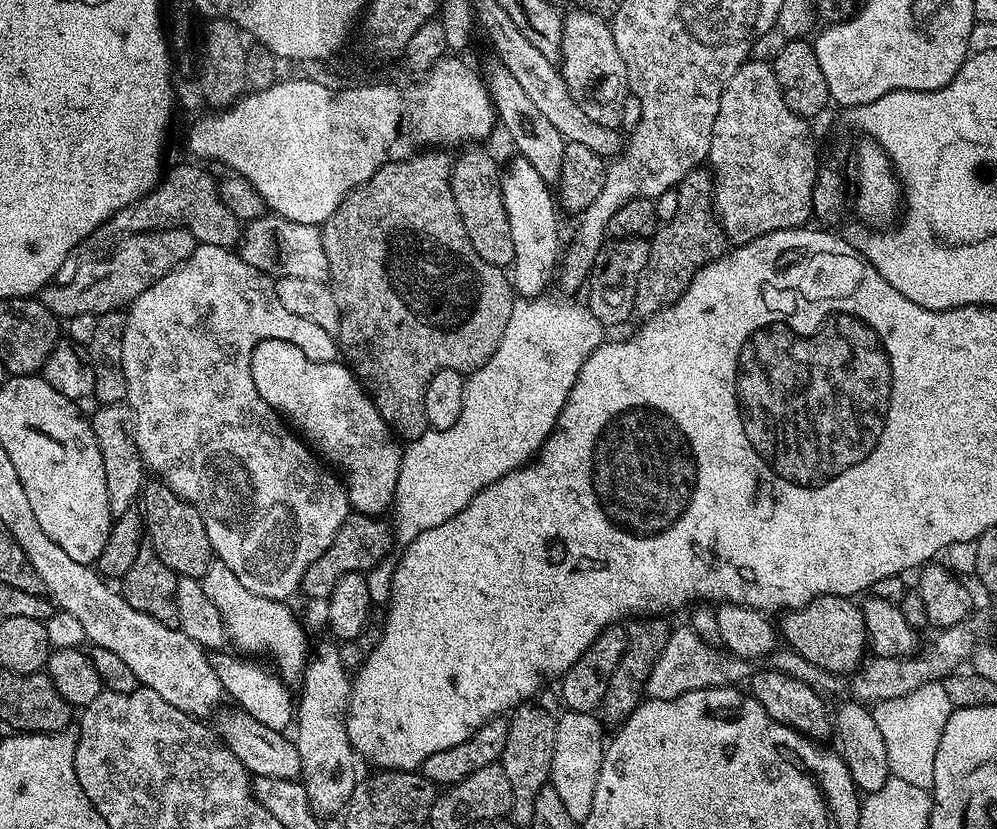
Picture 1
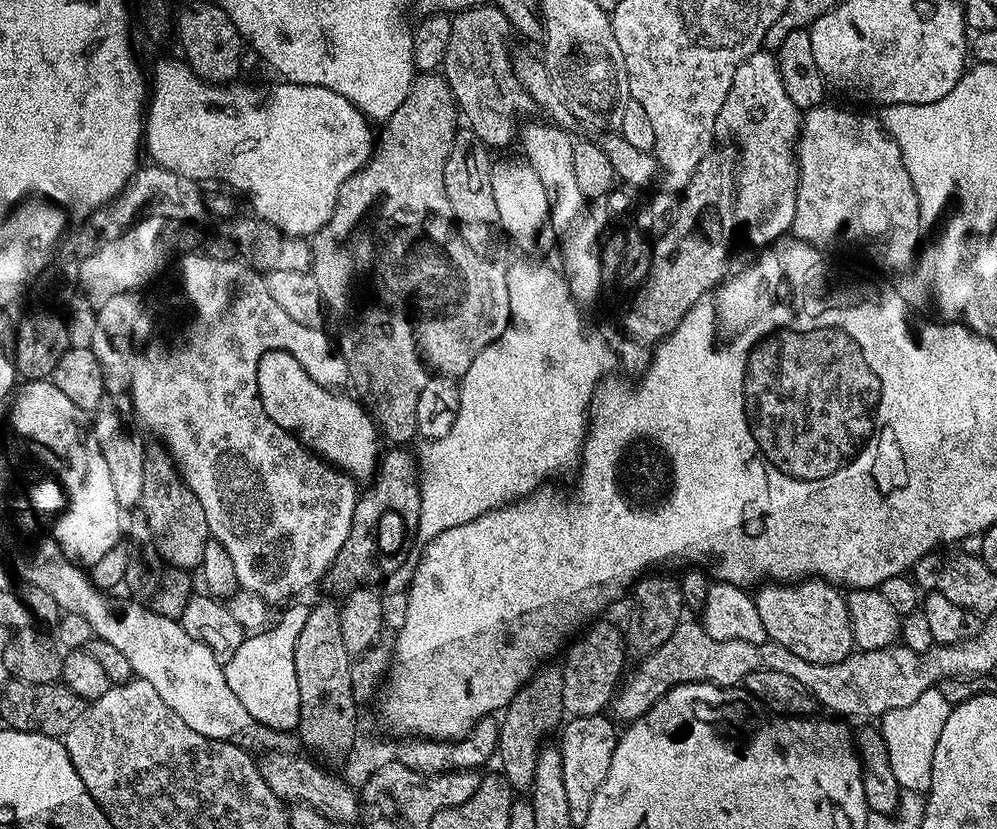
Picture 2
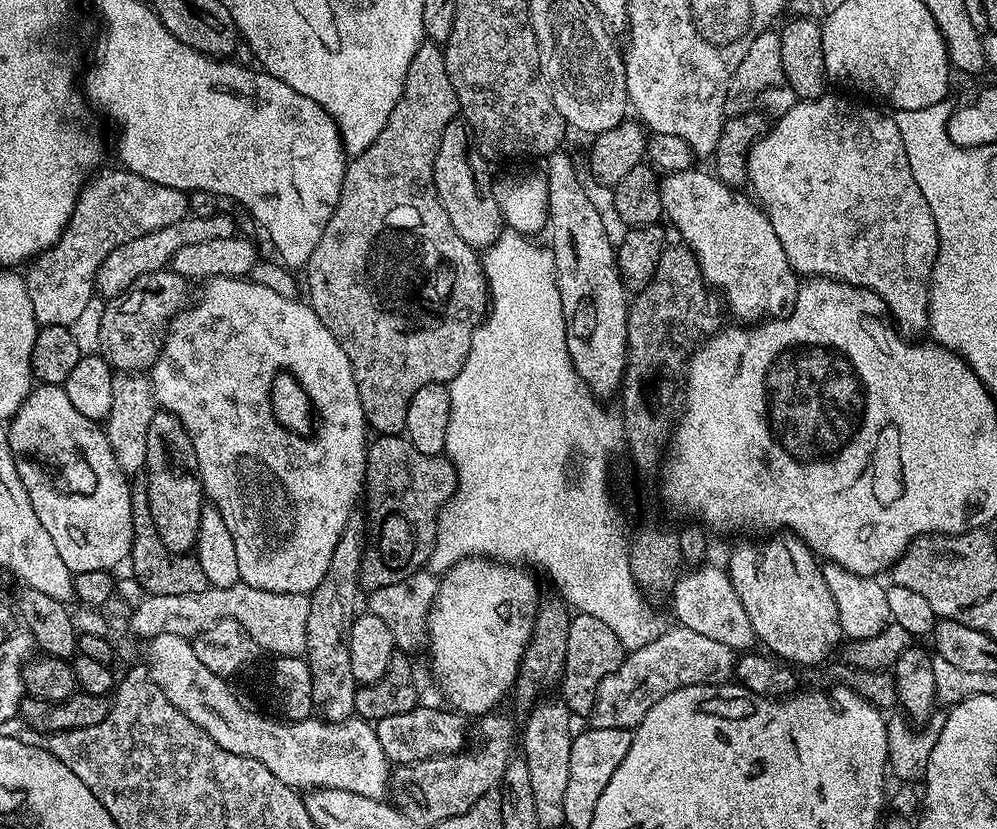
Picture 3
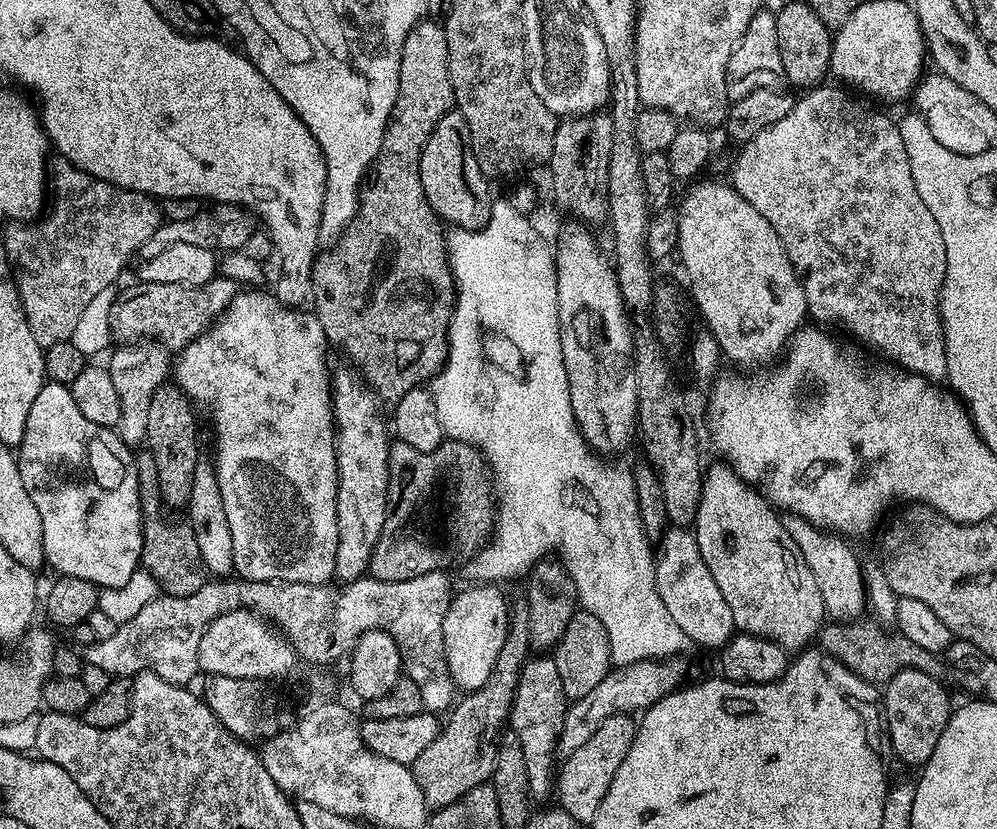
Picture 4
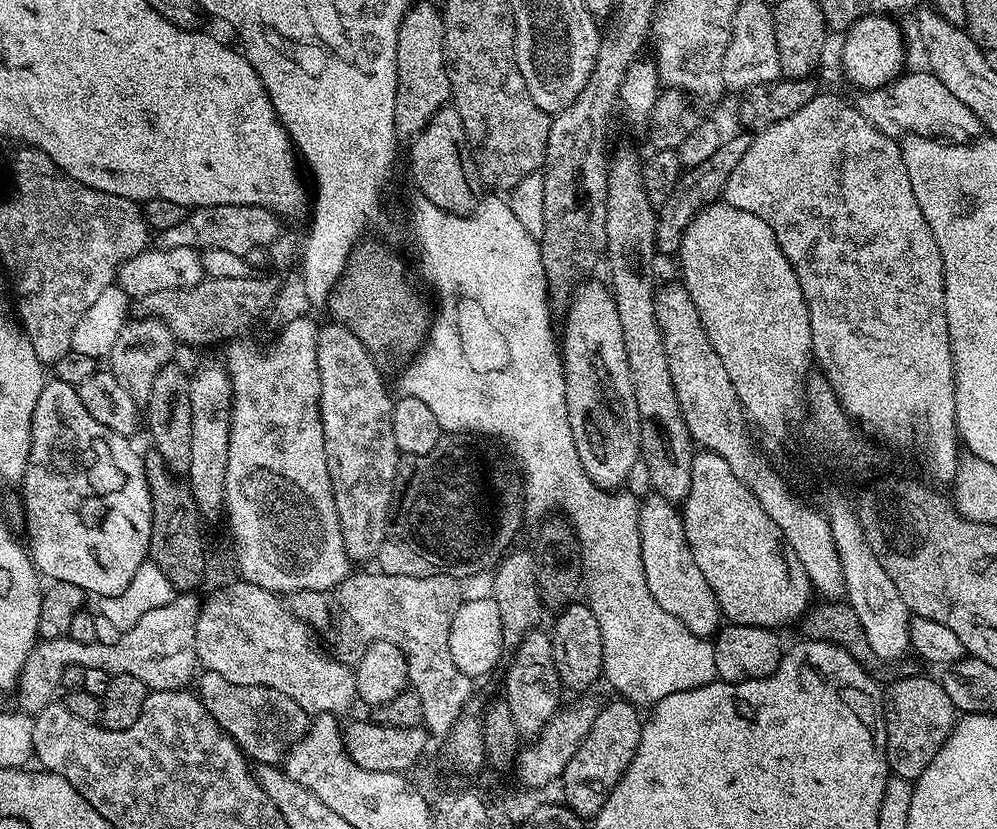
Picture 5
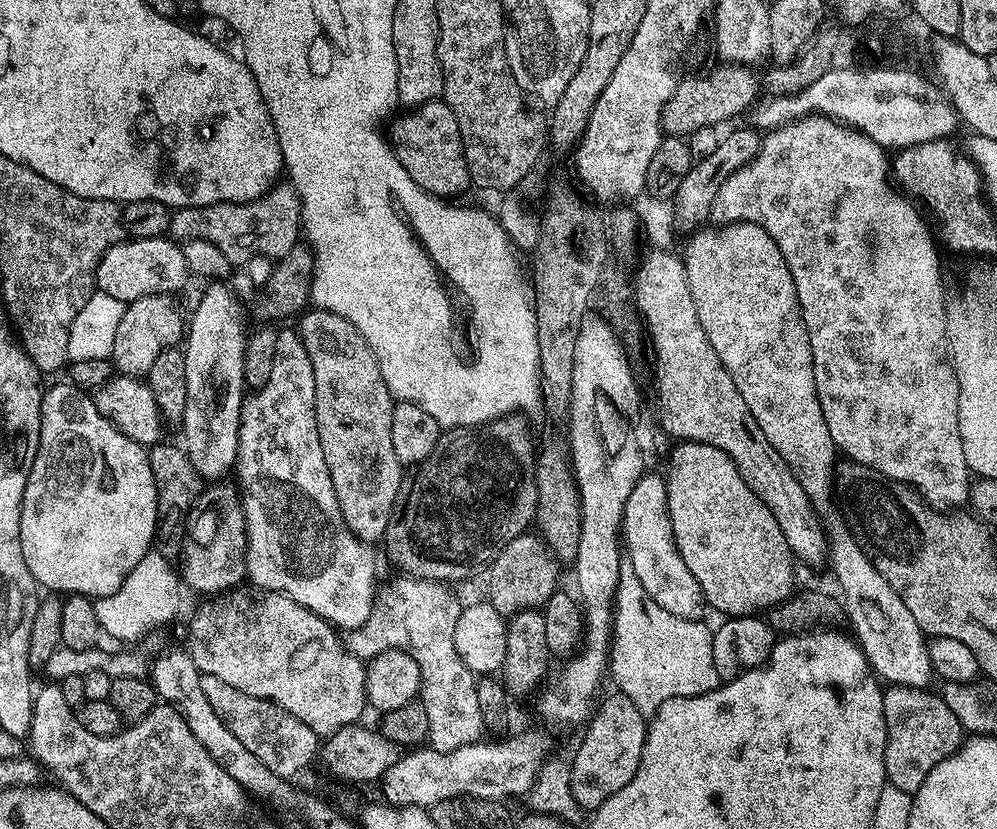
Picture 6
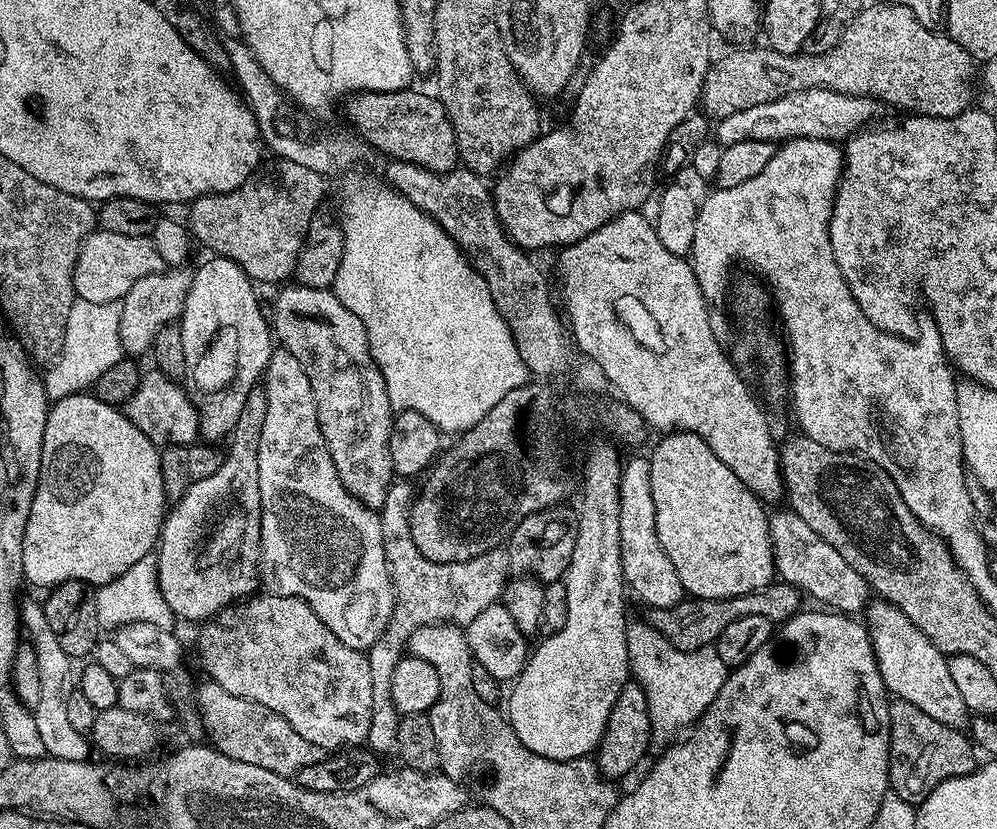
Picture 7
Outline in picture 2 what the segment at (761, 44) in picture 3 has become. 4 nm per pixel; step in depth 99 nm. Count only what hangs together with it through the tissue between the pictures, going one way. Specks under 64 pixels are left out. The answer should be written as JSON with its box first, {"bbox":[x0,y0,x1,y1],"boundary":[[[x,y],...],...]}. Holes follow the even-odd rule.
{"bbox":[716,50,801,246],"boundary":[[[761,50],[746,58],[746,62],[742,62],[734,74],[734,82],[730,82],[726,102],[722,102],[722,110],[716,119],[716,134],[720,138],[729,136],[734,143],[740,144],[734,207],[739,227],[744,227],[752,244],[767,246],[791,233],[794,210],[798,206],[800,165],[796,163],[796,145],[800,139],[801,123],[801,109],[790,102],[790,94],[786,94],[786,86],[782,86],[775,55],[771,51]]]}

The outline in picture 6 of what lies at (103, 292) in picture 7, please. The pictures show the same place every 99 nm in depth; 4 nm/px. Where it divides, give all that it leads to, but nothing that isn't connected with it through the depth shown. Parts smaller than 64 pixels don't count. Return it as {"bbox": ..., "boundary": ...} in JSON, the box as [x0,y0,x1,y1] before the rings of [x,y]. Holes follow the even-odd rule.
{"bbox":[96,236,190,306],"boundary":[[[164,236],[145,240],[125,238],[120,243],[110,246],[96,267],[96,288],[110,294],[110,298],[118,298],[126,306],[150,294],[176,294],[179,288],[187,286],[188,280],[190,281],[190,273],[186,266],[183,247],[175,239]]]}

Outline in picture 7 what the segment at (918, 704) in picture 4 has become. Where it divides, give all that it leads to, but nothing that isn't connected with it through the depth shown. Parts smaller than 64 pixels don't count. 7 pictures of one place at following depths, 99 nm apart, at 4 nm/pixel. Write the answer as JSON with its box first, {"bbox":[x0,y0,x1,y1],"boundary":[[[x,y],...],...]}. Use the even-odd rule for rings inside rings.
{"bbox":[888,698,977,805],"boundary":[[[899,698],[889,703],[888,713],[890,714],[888,782],[891,791],[907,804],[919,805],[920,801],[925,800],[942,782],[976,771],[977,749],[967,735],[963,736],[965,733],[961,729],[946,726],[930,718],[930,714],[922,714],[918,706],[910,706],[910,702]]]}

